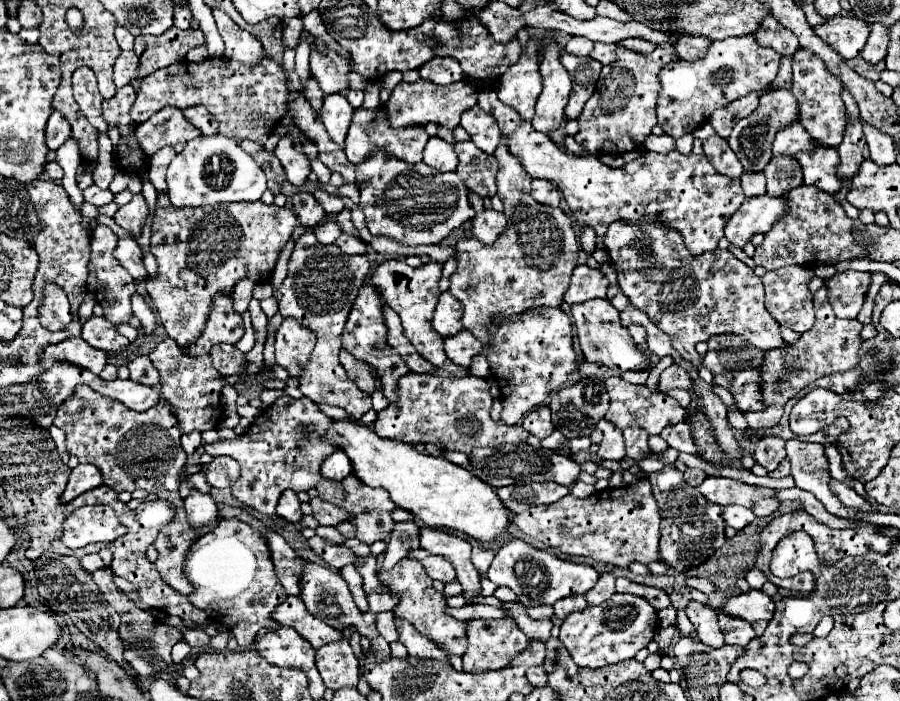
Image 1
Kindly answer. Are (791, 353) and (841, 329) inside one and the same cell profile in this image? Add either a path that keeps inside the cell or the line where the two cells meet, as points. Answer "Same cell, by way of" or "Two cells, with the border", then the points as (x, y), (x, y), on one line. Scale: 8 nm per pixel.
Same cell, by way of (818, 347)

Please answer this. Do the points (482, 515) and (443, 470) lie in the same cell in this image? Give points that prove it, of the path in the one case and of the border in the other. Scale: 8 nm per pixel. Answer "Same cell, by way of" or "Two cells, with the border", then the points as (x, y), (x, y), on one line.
Same cell, by way of (463, 489)

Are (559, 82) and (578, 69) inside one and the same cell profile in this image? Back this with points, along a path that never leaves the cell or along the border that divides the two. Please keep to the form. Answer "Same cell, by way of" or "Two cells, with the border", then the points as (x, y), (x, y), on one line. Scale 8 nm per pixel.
Two cells, with the border (561, 55), (560, 62), (562, 62), (564, 68), (568, 71), (569, 77), (573, 82), (572, 91), (570, 92), (568, 103), (565, 107), (565, 119)

